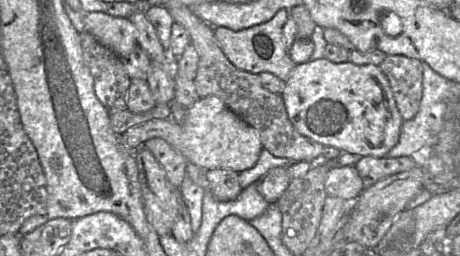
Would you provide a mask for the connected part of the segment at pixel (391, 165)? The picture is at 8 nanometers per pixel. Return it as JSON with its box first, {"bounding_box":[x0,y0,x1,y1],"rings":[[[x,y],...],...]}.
{"bounding_box":[354,155,415,186],"rings":[[[406,155],[397,157],[359,157],[354,167],[357,171],[362,186],[382,178],[413,169],[415,162]]]}

